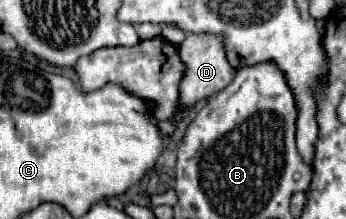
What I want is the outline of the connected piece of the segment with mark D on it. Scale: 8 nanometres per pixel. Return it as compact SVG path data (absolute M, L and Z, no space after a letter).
M187 34L185 42L179 46L179 56L181 56L181 62L185 64L185 72L179 82L177 114L187 110L189 106L193 106L197 100L217 94L235 76L235 70L229 66L229 62L225 60L225 54L223 54L223 38L215 38L211 34Z

